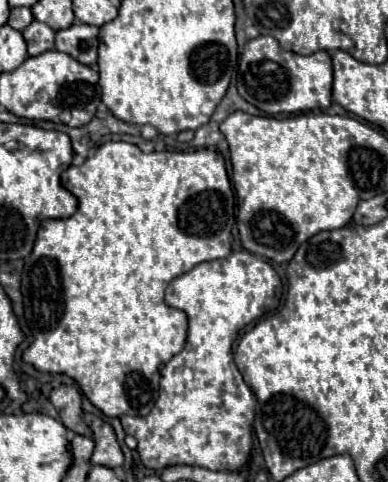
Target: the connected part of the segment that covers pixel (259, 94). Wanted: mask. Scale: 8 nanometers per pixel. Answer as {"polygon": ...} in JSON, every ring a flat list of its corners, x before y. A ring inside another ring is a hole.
{"polygon":[[257,36,245,44,239,70,245,84,241,96,249,104,267,114,307,112,313,108,325,110,331,104,333,68,331,68,331,56,325,50,319,50,309,56,299,56,279,48,277,40,271,36]]}

